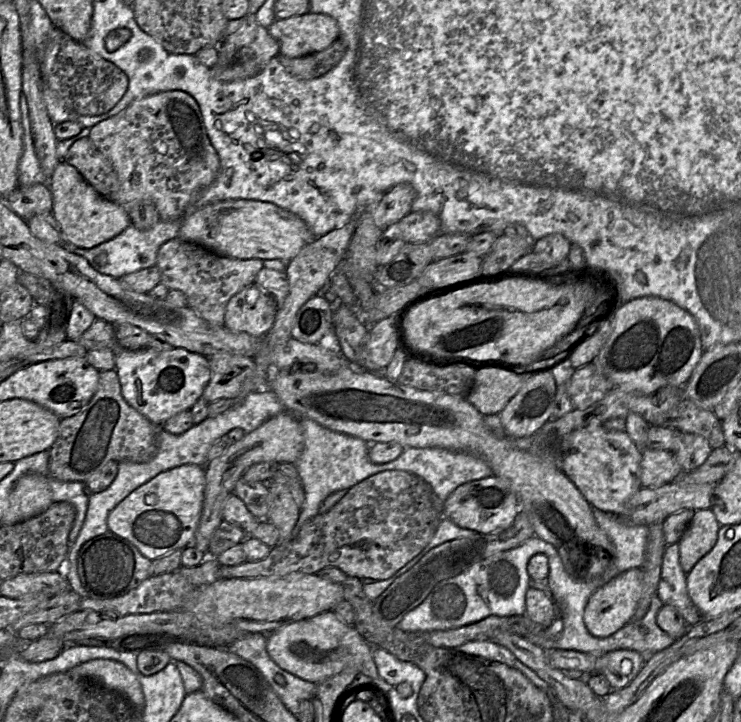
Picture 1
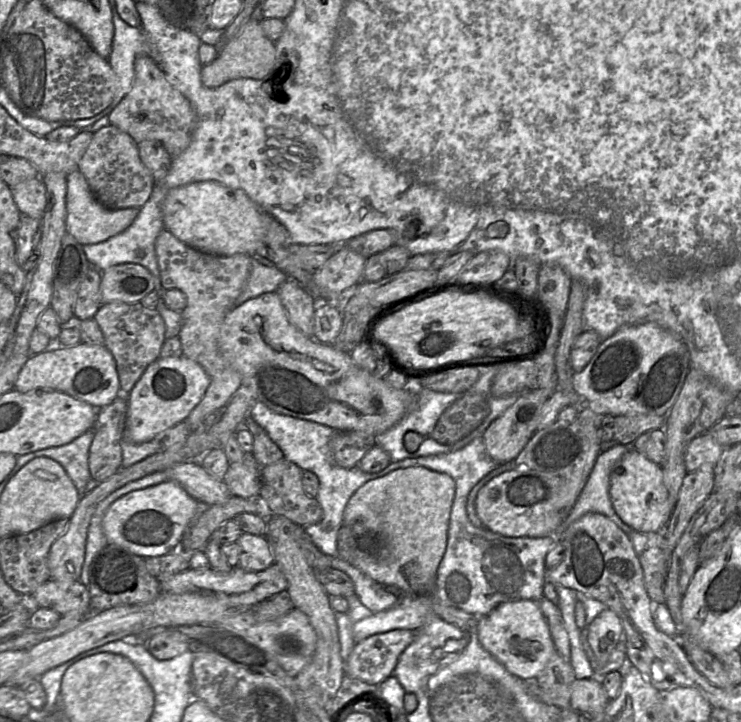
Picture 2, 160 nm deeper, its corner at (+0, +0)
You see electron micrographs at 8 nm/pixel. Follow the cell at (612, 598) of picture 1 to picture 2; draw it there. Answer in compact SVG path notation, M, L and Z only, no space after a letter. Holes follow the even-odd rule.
M605 608L587 627L587 639L594 652L599 679L606 674L609 658L623 637L623 624L619 616L611 609Z

